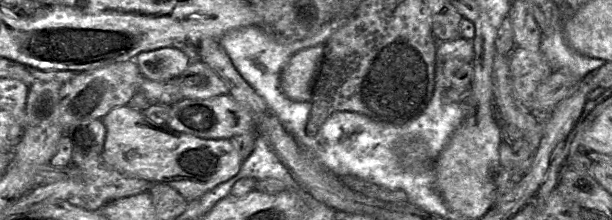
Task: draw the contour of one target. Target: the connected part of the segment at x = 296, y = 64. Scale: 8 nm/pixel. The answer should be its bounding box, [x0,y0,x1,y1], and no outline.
[281,44,325,102]

